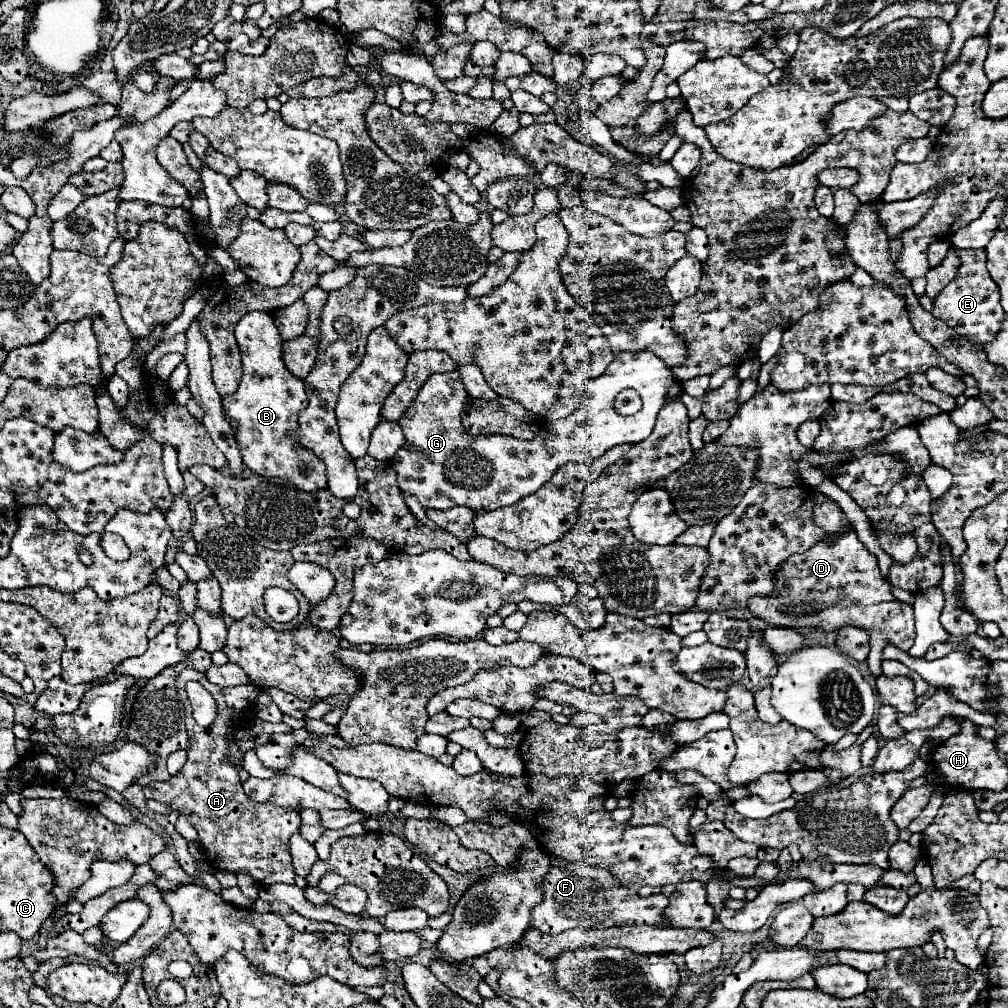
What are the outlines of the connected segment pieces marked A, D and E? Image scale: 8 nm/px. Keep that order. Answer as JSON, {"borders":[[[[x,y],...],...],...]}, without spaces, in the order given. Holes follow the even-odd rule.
{"borders":[[[[185,668],[175,680],[177,692],[183,698],[185,706],[189,704],[185,696],[185,682],[189,680],[197,680],[201,686],[205,686],[205,690],[213,694],[219,706],[219,716],[209,728],[197,726],[191,714],[185,718],[187,732],[191,736],[191,746],[187,748],[187,764],[181,768],[179,774],[171,776],[169,780],[155,780],[147,784],[143,788],[143,794],[147,798],[171,804],[173,808],[177,808],[177,812],[189,818],[189,822],[199,832],[199,844],[203,846],[205,858],[213,868],[233,874],[247,872],[259,886],[271,886],[277,882],[295,884],[289,838],[299,832],[299,812],[293,808],[251,802],[243,792],[235,764],[229,760],[227,734],[237,732],[239,724],[247,724],[253,720],[255,700],[261,690],[255,688],[255,684],[219,688],[211,684],[203,672]]],[[[821,492],[819,500],[815,500],[815,524],[819,524],[827,532],[827,540],[819,540],[819,544],[811,546],[803,554],[791,554],[775,574],[777,590],[771,596],[755,596],[749,600],[751,616],[763,618],[773,626],[813,626],[825,632],[831,632],[833,626],[845,624],[867,628],[870,633],[867,664],[874,677],[879,677],[877,692],[881,696],[881,702],[895,706],[903,714],[915,712],[915,682],[911,678],[880,676],[883,648],[888,643],[895,644],[905,652],[914,644],[916,632],[913,626],[913,606],[891,596],[891,592],[887,590],[887,580],[879,574],[877,558],[865,548],[853,528],[843,532],[843,528],[847,528],[847,524],[851,522],[847,520],[839,504]],[[837,598],[841,598],[841,602],[833,604],[833,600]]],[[[955,248],[961,258],[961,266],[951,284],[947,284],[933,302],[933,316],[951,326],[959,336],[967,338],[969,344],[985,346],[995,340],[1003,326],[1005,312],[999,304],[999,288],[985,268],[985,250],[961,250]]]]}

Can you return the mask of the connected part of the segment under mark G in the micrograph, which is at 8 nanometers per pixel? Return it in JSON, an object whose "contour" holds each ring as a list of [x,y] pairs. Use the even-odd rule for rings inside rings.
{"contour":[[[619,352],[607,370],[589,380],[585,396],[575,414],[553,422],[553,434],[541,432],[533,440],[517,440],[511,436],[471,436],[463,432],[461,410],[467,398],[459,372],[433,374],[419,390],[413,404],[399,420],[405,442],[415,446],[399,448],[393,458],[397,484],[401,492],[411,492],[425,508],[449,510],[453,506],[469,506],[495,510],[519,502],[523,496],[539,490],[555,470],[567,462],[583,462],[601,458],[617,444],[635,444],[645,440],[653,428],[659,408],[665,404],[667,392],[675,384],[669,368],[651,352]],[[633,388],[643,400],[643,408],[633,416],[621,416],[613,408],[617,392]]]}

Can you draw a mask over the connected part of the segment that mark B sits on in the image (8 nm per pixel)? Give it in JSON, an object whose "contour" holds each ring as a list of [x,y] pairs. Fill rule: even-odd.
{"contour":[[[247,312],[235,326],[235,338],[241,350],[243,378],[233,394],[223,396],[223,408],[225,414],[237,422],[235,438],[245,466],[267,478],[285,478],[307,492],[323,490],[327,486],[323,460],[297,442],[297,414],[309,400],[303,380],[295,378],[283,362],[283,340],[273,316],[269,312]],[[301,464],[309,466],[307,474],[299,472]]]}

